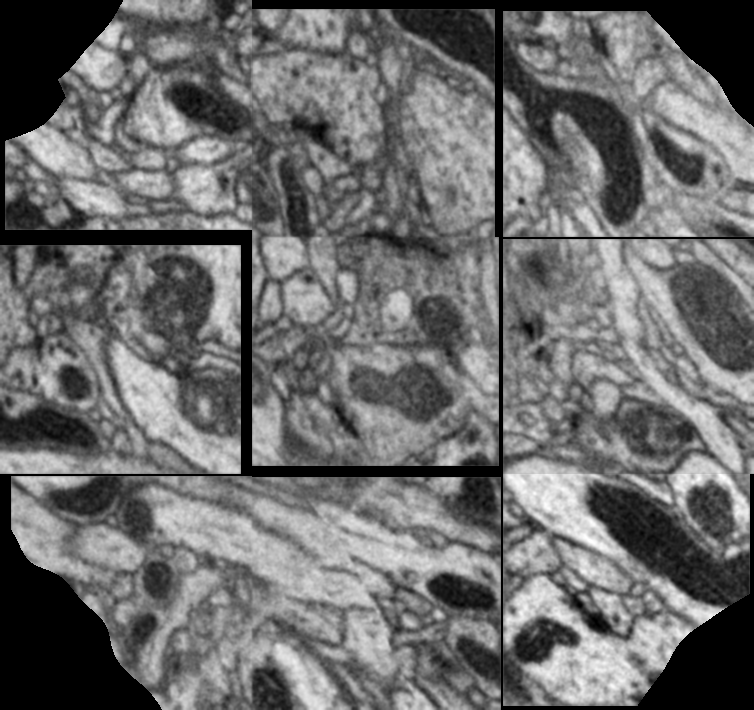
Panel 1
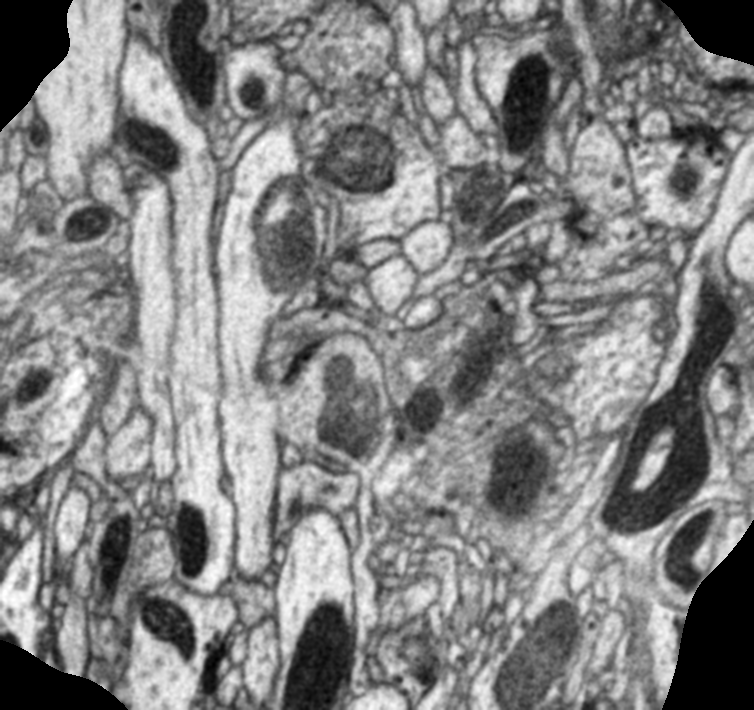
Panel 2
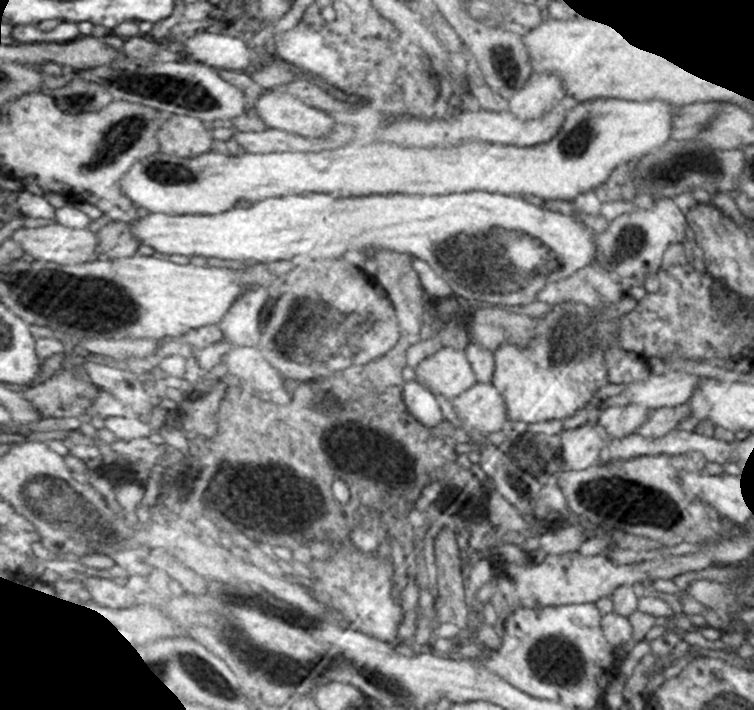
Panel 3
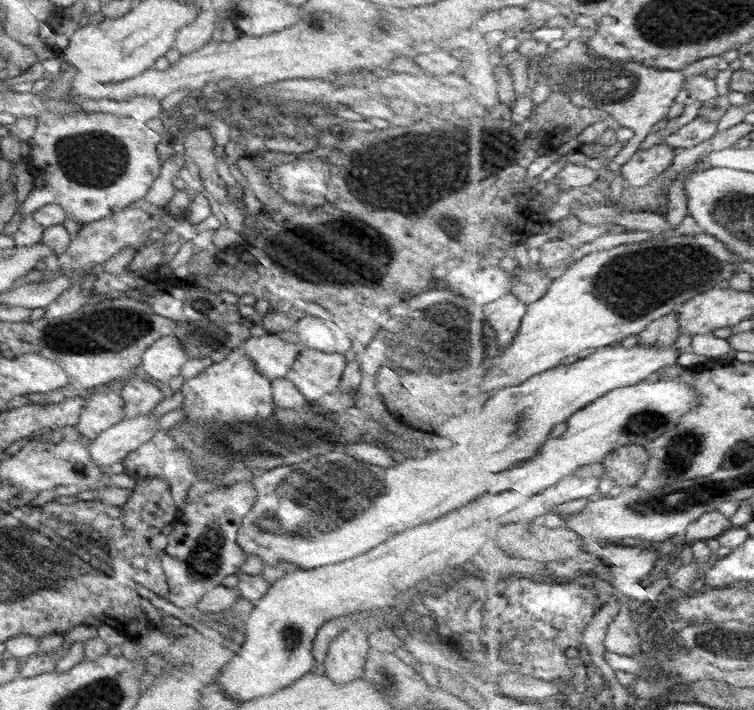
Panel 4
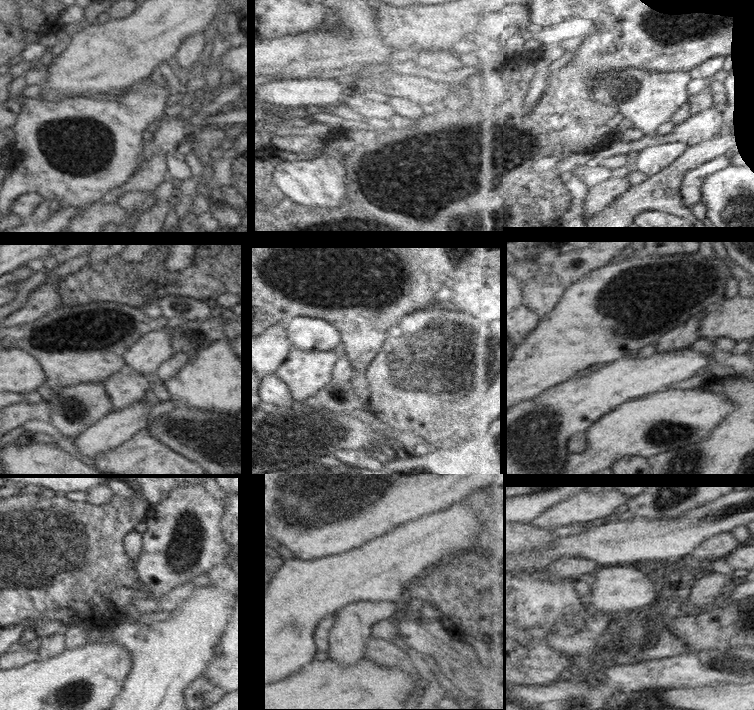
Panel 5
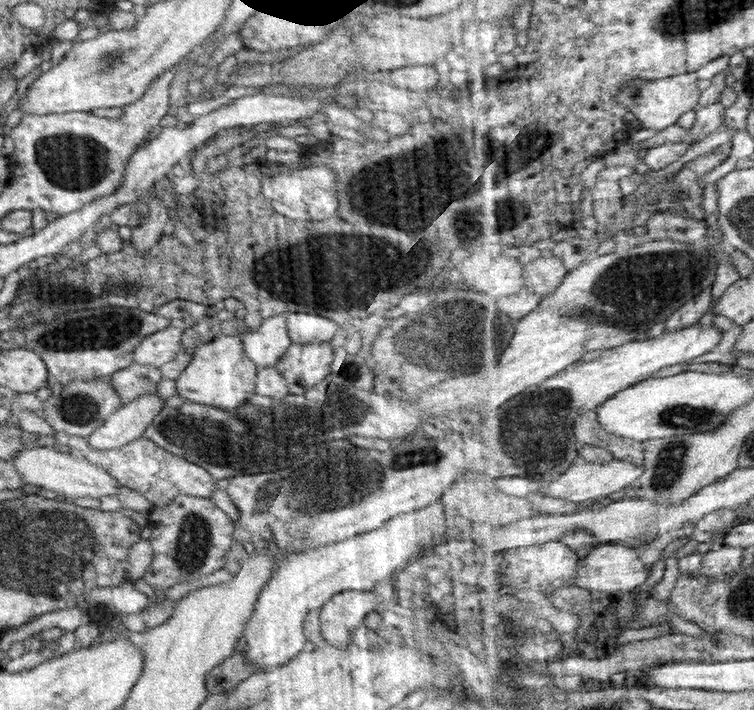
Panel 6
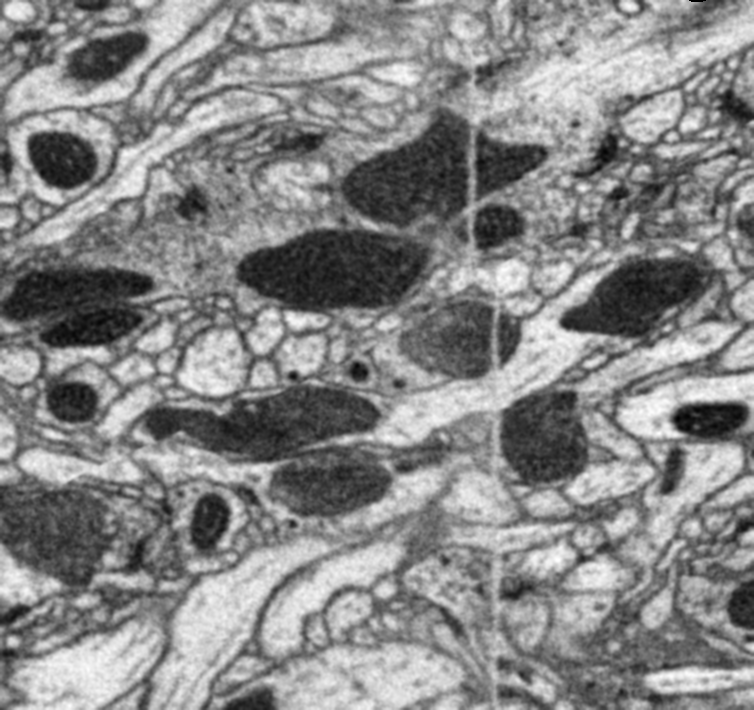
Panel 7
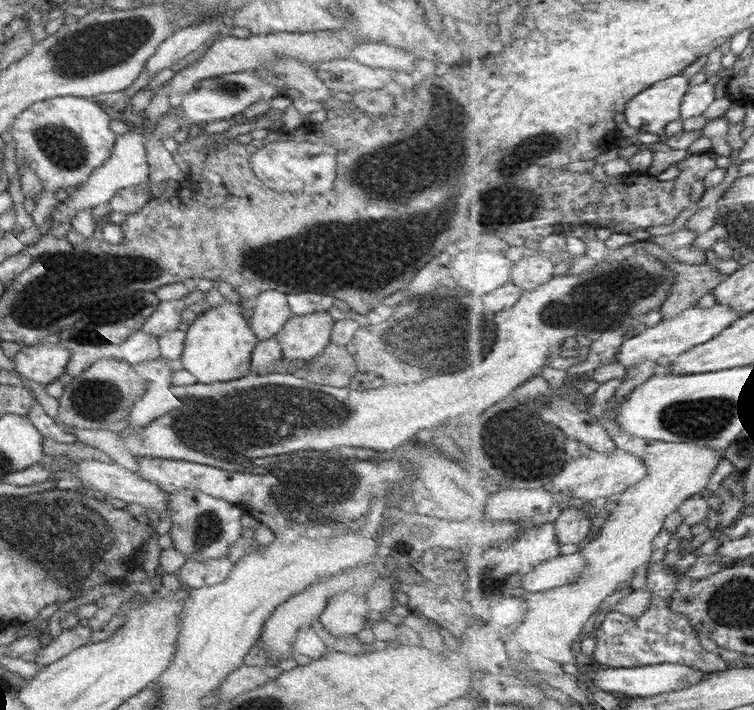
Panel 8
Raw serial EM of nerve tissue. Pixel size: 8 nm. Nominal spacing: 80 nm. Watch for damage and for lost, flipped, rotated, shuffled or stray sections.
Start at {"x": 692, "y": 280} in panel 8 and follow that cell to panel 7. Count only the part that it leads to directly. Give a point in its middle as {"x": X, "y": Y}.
{"x": 706, "y": 305}

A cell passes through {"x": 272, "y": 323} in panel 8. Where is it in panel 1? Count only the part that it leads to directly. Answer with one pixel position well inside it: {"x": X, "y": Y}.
{"x": 283, "y": 252}

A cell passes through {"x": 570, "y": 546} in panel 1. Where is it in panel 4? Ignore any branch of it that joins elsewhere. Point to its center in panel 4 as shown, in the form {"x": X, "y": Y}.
{"x": 721, "y": 308}

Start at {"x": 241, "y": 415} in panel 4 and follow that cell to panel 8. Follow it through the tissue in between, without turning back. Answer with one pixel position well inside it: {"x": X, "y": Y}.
{"x": 217, "y": 348}

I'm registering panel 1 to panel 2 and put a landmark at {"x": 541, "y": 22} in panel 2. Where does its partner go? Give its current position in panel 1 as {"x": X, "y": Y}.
{"x": 136, "y": 58}

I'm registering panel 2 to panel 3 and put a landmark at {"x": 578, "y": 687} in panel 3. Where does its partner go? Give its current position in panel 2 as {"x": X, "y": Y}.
{"x": 711, "y": 157}

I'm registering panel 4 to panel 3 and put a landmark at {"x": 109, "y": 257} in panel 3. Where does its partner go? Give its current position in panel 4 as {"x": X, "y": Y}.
{"x": 654, "y": 325}

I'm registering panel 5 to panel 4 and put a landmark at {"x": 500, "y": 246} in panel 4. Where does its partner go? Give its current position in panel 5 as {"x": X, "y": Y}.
{"x": 512, "y": 259}

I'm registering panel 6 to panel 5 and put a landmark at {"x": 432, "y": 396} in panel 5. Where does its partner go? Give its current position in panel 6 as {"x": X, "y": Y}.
{"x": 441, "y": 375}

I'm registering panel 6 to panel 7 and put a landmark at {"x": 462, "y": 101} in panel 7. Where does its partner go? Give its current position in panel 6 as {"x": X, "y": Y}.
{"x": 468, "y": 105}

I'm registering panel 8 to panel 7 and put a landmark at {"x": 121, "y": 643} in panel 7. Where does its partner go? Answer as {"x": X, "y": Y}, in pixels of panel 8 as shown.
{"x": 118, "y": 657}

